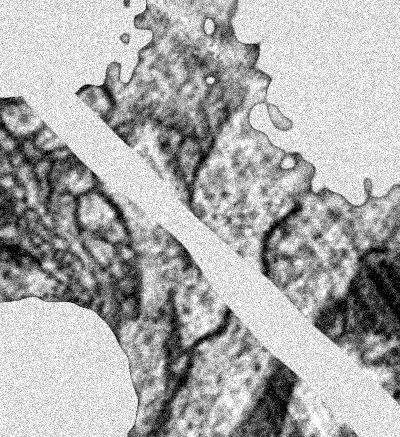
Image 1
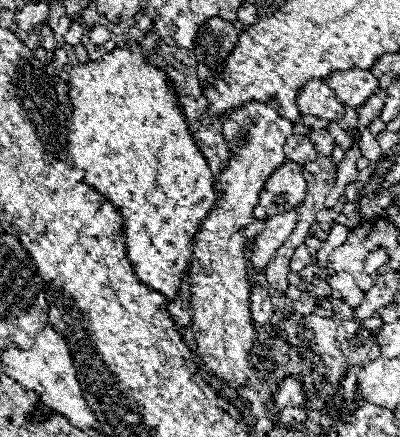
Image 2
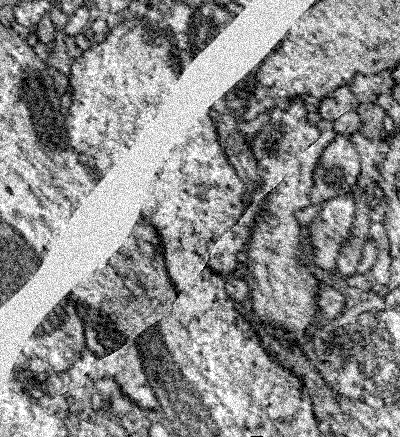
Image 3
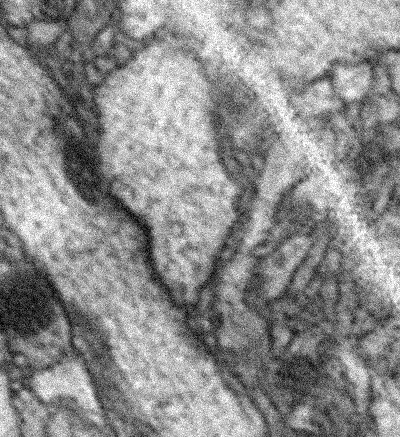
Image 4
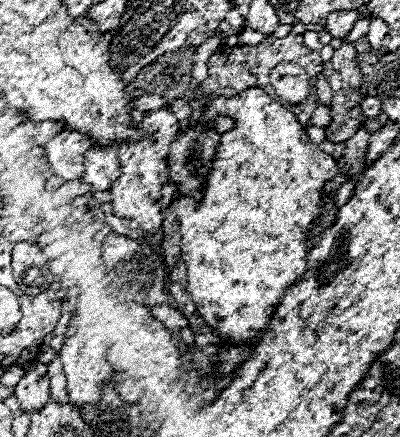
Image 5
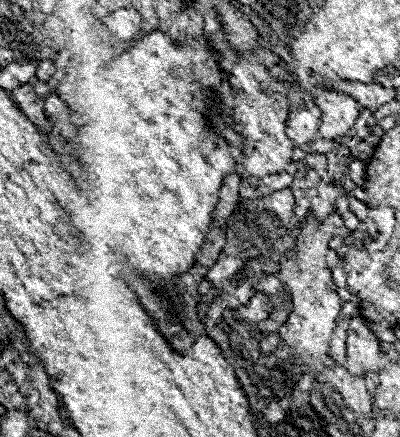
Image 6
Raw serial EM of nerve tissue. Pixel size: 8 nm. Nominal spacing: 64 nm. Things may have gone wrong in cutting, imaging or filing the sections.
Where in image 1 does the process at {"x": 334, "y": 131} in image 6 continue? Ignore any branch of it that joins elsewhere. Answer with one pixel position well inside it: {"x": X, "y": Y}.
{"x": 19, "y": 121}

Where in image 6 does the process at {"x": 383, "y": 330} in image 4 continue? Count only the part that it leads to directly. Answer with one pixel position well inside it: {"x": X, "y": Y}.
{"x": 362, "y": 350}

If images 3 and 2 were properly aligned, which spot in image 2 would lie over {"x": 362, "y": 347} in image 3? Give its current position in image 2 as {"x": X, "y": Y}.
{"x": 293, "y": 362}

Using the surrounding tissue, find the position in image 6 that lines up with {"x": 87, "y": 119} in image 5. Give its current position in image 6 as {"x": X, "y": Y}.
{"x": 322, "y": 79}

